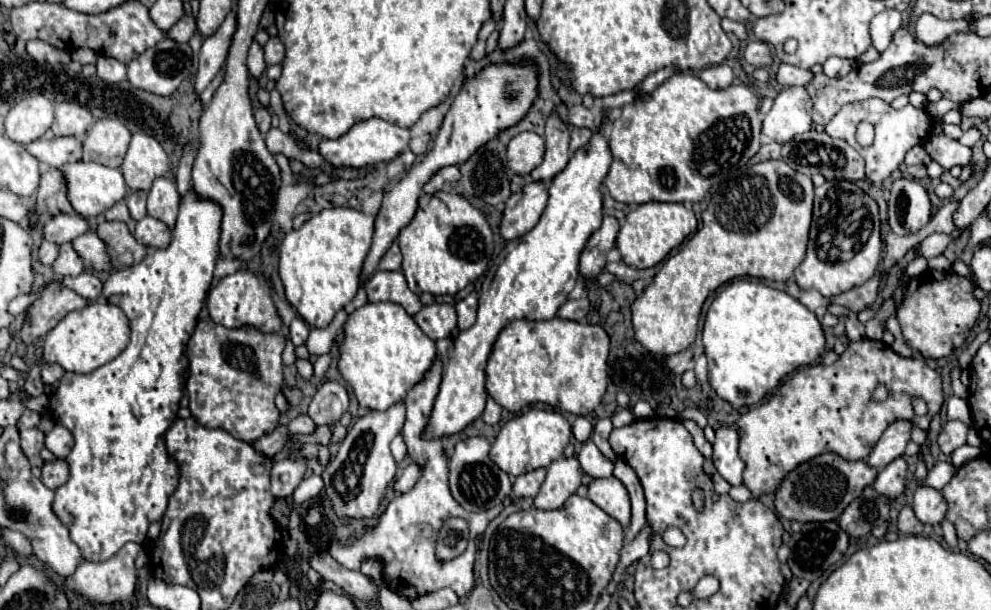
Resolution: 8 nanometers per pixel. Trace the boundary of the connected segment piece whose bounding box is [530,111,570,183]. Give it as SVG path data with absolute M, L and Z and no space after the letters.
M554 111L546 123L546 135L544 135L546 155L544 155L542 165L538 165L530 173L532 181L548 183L556 173L560 173L568 165L568 159L570 159L568 135L570 135L570 129L558 119L558 115Z

